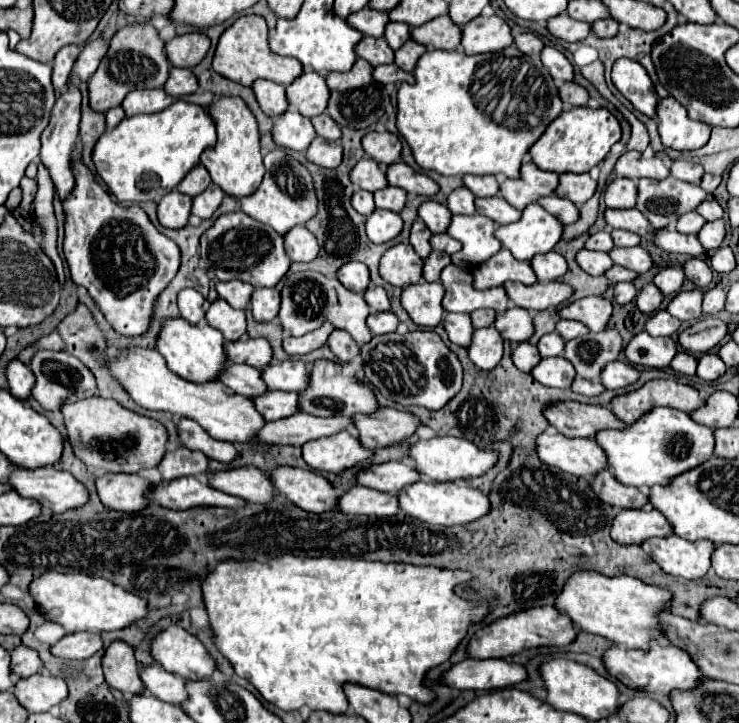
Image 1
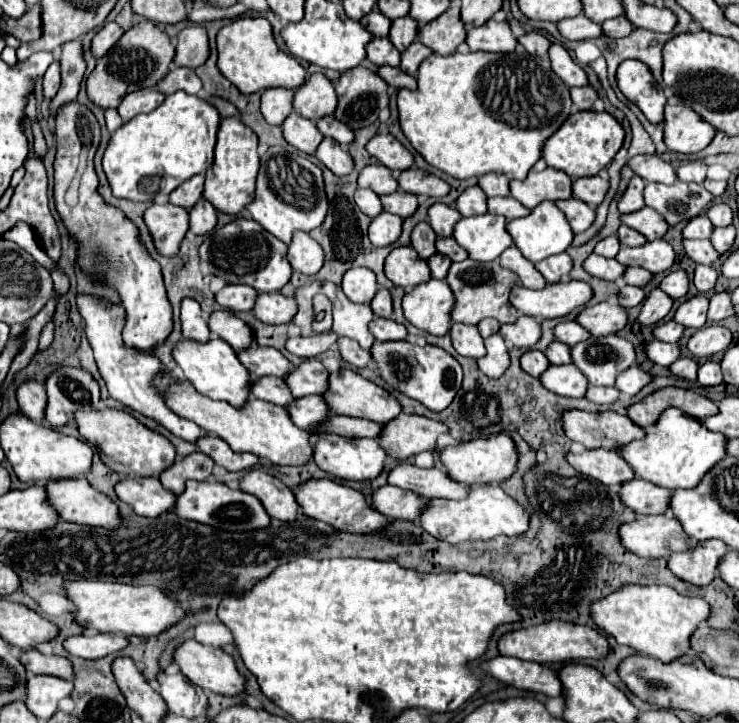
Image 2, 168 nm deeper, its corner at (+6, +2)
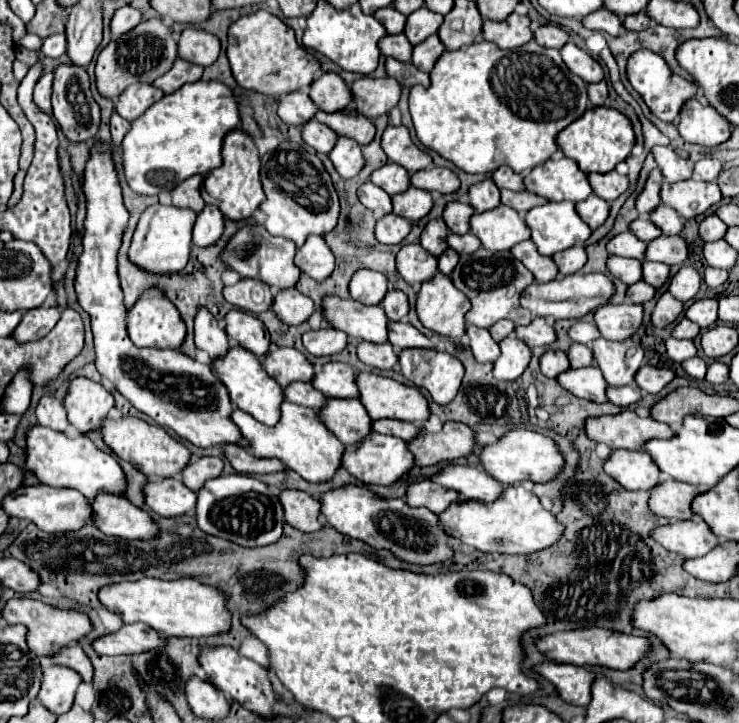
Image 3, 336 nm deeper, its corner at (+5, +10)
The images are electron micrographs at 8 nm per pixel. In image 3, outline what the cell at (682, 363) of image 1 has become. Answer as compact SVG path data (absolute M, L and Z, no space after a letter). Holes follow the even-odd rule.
M694 356L694 358L690 358L690 360L684 360L680 366L686 370L688 376L698 378L698 380L704 378L704 374L706 374L706 362L704 362L700 356Z

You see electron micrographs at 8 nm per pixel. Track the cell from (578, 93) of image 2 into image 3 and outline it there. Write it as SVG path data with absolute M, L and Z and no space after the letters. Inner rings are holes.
M604 80L602 82L594 82L594 84L588 84L586 90L588 90L588 100L594 106L602 106L604 100L608 98L608 86L606 86Z

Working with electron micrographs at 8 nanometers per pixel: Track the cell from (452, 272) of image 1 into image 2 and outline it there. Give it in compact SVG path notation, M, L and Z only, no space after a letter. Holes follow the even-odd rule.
M467 258L463 262L455 262L451 264L445 280L457 300L457 308L453 308L453 322L477 326L483 318L495 318L501 324L513 324L519 318L519 312L509 304L509 292L519 282L519 278L515 272L503 268L497 260L477 262Z

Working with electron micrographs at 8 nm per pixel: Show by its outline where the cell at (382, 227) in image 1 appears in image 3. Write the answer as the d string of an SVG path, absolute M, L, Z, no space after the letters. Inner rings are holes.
M386 214L376 222L376 238L382 244L400 244L412 228L412 222L396 216L396 214Z

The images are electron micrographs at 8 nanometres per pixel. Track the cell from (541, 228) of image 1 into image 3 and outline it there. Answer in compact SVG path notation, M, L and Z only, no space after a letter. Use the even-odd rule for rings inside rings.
M546 202L524 214L530 238L542 256L552 256L578 242L584 242L592 230L576 214L572 202Z

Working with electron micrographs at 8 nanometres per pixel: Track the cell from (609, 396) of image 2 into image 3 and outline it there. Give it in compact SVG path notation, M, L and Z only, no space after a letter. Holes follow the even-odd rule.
M626 384L622 388L606 386L606 398L608 398L608 402L612 402L616 406L630 406L630 404L638 402L642 396L644 396L644 392L638 386L636 388L630 384Z

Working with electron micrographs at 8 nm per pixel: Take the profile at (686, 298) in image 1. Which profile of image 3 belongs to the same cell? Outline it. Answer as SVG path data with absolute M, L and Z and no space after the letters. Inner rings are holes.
M702 298L696 300L688 310L686 318L696 322L702 330L710 328L718 320L718 300L716 298Z

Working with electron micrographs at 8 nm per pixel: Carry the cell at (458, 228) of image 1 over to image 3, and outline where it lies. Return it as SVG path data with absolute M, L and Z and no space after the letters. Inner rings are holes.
M496 206L486 212L476 212L470 218L470 232L480 238L488 250L510 250L514 244L530 238L530 230L520 214L508 206Z

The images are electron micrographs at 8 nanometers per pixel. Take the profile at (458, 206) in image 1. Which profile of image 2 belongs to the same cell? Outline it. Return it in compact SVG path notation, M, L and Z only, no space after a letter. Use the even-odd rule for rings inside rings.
M479 186L467 188L459 198L455 208L461 212L461 216L477 216L487 212L487 196Z

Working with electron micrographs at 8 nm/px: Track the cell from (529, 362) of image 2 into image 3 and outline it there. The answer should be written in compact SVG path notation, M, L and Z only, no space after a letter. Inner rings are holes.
M546 350L542 356L540 356L540 370L544 376L548 378L556 378L560 372L568 370L570 364L568 364L568 358L566 358L566 352L560 352L560 350Z

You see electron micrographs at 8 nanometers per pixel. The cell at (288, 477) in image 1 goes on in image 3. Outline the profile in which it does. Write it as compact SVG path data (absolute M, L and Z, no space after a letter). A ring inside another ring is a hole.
M346 484L334 490L328 490L320 496L320 512L330 526L338 532L358 538L372 548L386 548L400 560L410 564L434 564L448 560L452 548L448 536L438 526L438 518L428 508L410 508L402 498L380 498L368 486Z

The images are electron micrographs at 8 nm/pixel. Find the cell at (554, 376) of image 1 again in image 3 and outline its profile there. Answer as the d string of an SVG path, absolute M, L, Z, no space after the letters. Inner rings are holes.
M598 366L592 368L570 368L570 372L562 372L556 378L562 388L572 392L578 398L592 400L592 402L606 402L606 380Z

